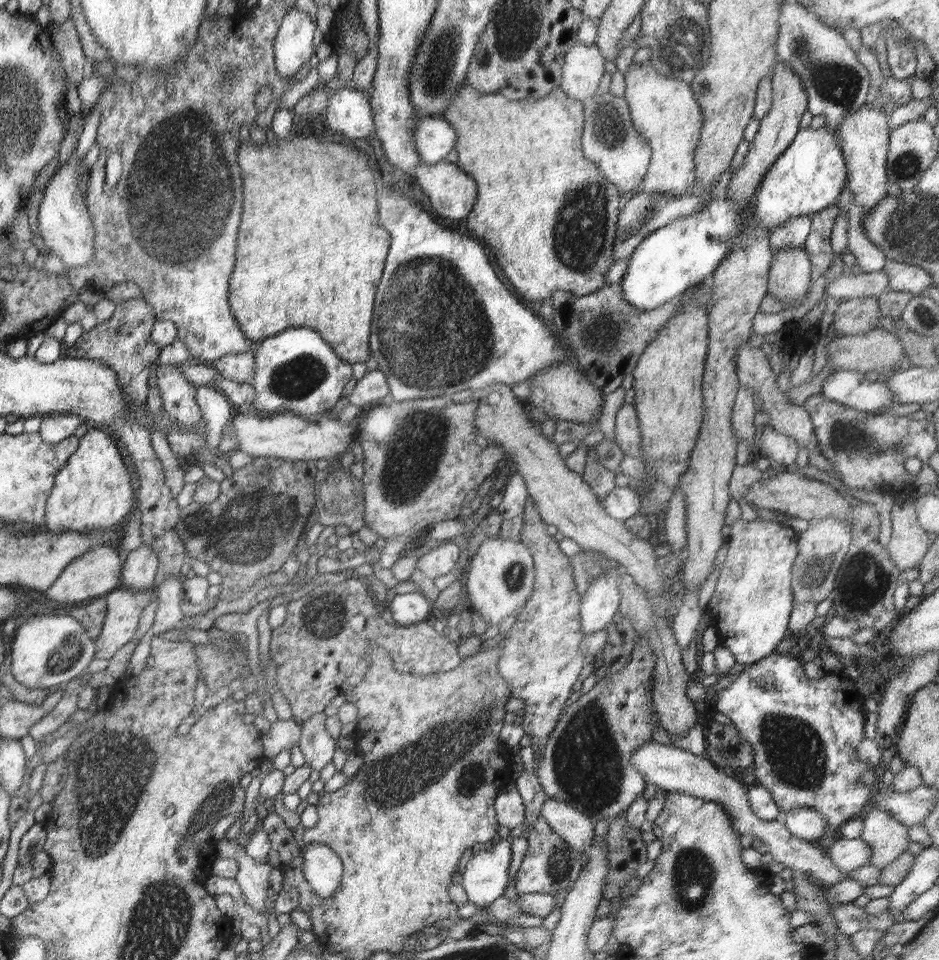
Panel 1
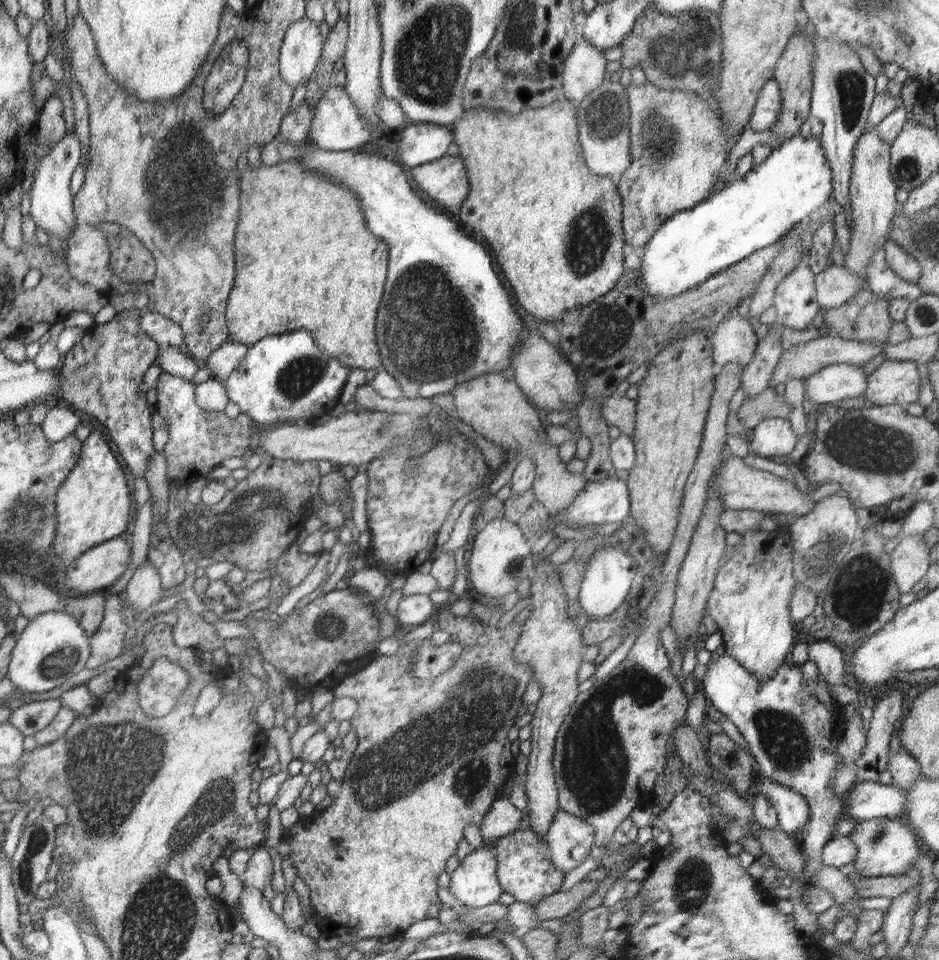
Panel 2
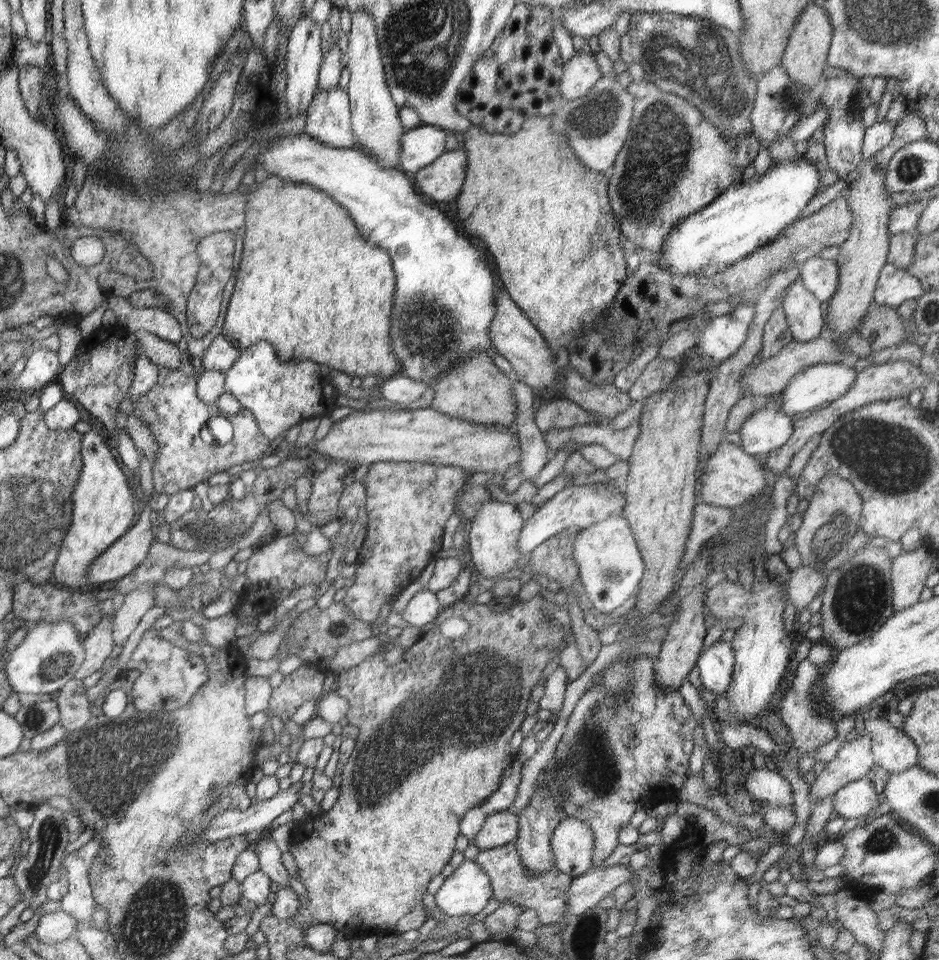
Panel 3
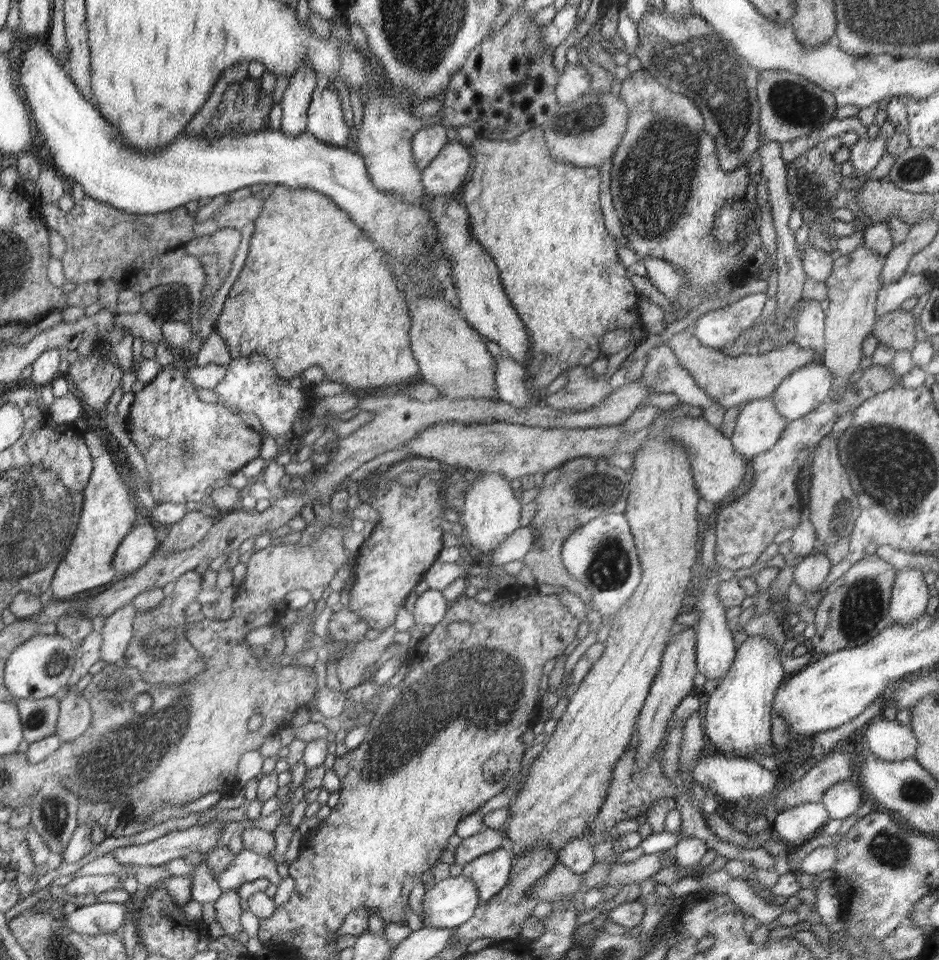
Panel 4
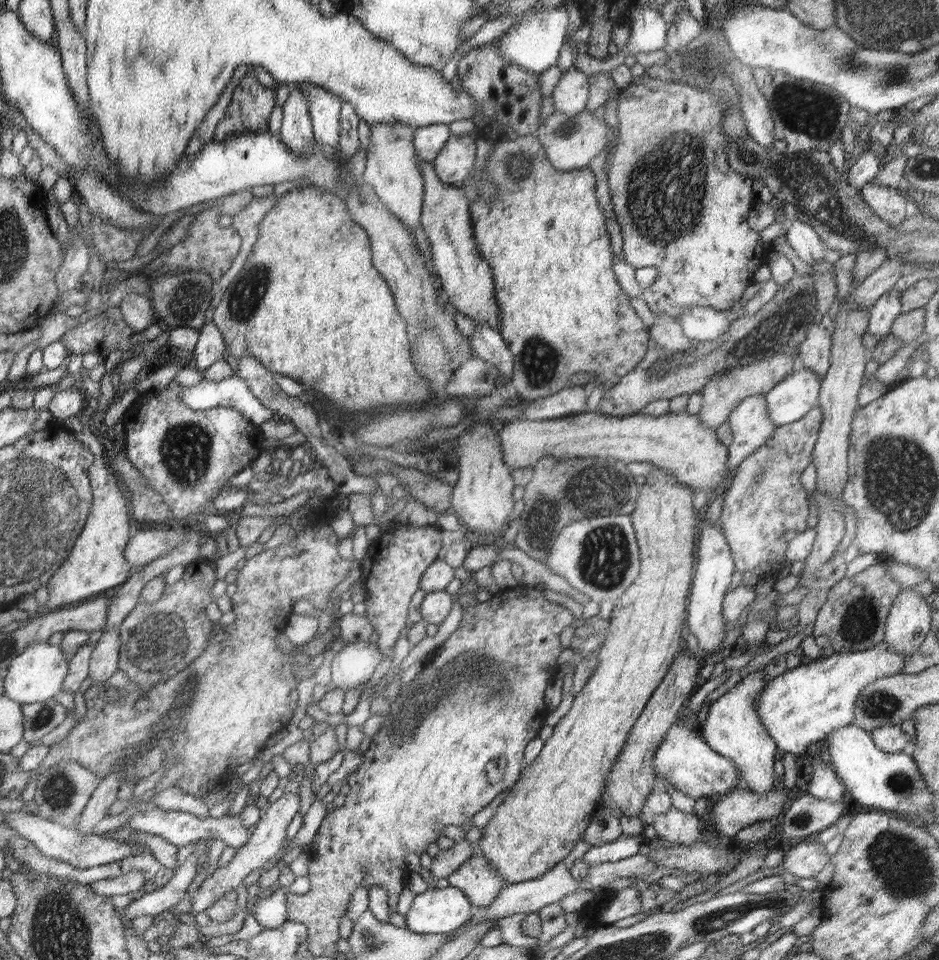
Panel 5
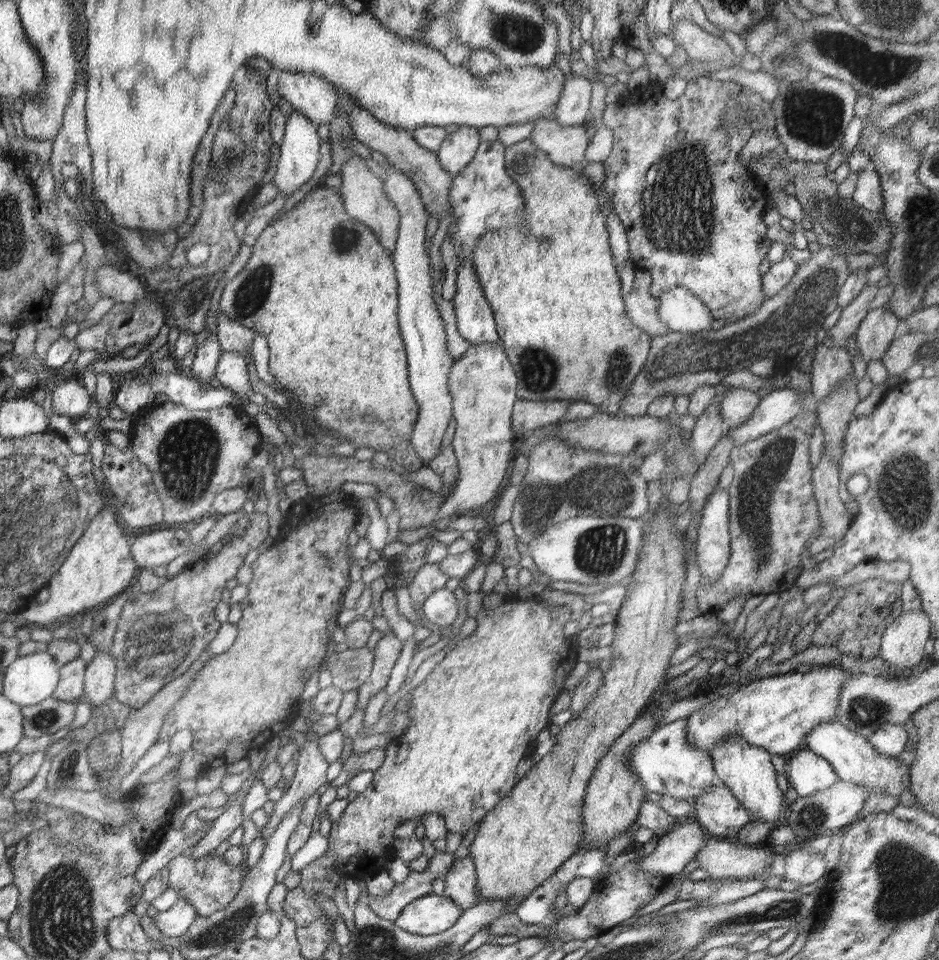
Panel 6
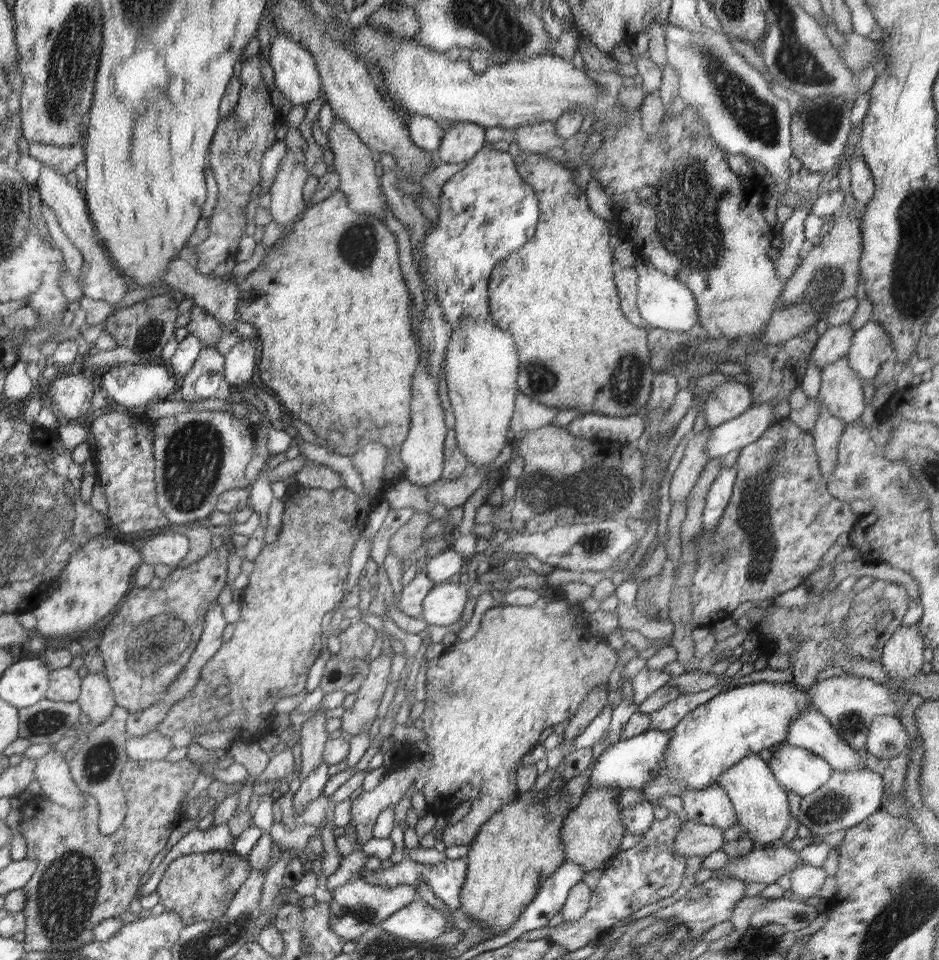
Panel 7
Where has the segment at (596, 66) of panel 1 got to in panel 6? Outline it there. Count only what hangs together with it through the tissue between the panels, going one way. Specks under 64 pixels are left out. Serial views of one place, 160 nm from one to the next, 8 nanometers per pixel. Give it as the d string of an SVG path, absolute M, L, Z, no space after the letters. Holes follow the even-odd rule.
M573 74L566 77L564 90L556 101L551 114L560 126L580 126L590 116L589 104L592 92L592 82L584 76Z

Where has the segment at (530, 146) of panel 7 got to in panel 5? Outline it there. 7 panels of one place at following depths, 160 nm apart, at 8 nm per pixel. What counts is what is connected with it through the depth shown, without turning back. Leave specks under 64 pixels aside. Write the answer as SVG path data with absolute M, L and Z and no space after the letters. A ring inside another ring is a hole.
M587 109L572 116L555 110L541 123L535 134L556 170L571 171L588 167L590 162L604 150L608 144L609 126L600 117L601 114Z

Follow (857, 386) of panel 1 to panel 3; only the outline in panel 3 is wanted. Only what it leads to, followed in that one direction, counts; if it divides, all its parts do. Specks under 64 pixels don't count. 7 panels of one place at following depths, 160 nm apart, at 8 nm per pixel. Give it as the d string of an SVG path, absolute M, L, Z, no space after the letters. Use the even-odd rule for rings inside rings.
M842 363L815 364L795 374L786 385L783 398L780 399L780 410L786 415L798 412L814 412L828 406L832 401L844 396L856 380L857 372L854 367Z

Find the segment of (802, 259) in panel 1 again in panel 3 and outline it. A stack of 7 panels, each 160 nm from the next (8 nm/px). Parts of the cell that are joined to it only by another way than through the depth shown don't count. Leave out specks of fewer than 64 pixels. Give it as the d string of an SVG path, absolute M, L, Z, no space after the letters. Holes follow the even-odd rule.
M800 279L785 292L781 307L793 340L805 343L820 337L820 329L825 324L825 303L810 293Z

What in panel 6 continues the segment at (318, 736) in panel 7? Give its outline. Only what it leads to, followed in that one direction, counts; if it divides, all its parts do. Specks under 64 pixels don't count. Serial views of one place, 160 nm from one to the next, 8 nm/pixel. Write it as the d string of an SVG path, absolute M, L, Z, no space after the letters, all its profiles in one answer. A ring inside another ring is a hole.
M311 734L305 746L299 750L299 757L296 759L298 768L290 787L275 802L273 812L268 815L268 822L259 834L264 840L271 838L291 808L329 782L326 776L330 764L322 756L323 749L319 748L317 740L318 736Z

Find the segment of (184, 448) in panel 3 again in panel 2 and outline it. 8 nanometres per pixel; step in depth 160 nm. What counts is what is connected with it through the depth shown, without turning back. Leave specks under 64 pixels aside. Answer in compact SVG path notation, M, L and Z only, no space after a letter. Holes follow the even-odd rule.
M162 371L152 392L154 410L158 411L166 421L169 430L169 441L163 455L167 458L167 475L170 481L190 484L199 479L206 479L209 472L226 458L246 457L244 452L250 446L252 434L258 430L254 418L240 413L236 419L230 419L224 411L221 422L212 422L210 412L202 412L202 408L194 402L194 383Z

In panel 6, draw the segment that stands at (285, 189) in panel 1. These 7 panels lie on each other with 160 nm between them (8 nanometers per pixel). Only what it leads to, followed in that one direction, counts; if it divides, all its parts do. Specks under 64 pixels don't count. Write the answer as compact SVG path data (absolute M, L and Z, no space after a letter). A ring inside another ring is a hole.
M322 185L311 190L305 198L293 208L280 215L272 225L268 225L258 235L251 257L246 266L227 283L220 297L219 309L228 315L234 322L262 334L268 342L270 350L269 371L277 378L277 388L284 391L289 397L296 398L306 408L306 413L316 418L322 425L325 433L335 435L342 441L351 441L359 448L370 447L377 451L387 452L390 460L397 462L397 468L407 472L415 472L422 468L421 458L415 454L411 436L414 423L418 416L419 404L412 394L407 373L407 352L399 329L399 304L397 297L397 277L393 257L386 247L379 241L378 235L364 223L354 219L347 213L341 194Z

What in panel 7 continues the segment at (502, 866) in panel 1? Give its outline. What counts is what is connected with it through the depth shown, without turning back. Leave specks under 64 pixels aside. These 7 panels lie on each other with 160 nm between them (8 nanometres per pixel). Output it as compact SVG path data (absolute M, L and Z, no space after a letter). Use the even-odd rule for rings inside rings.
M417 897L408 906L383 920L380 925L385 931L406 941L426 942L440 936L446 928L446 923L442 911Z

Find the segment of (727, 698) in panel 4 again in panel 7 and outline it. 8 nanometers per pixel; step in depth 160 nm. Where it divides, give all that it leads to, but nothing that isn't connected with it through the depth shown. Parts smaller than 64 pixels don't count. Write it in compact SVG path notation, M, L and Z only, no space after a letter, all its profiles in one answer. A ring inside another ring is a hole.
M749 754L745 756L734 766L724 770L716 783L727 792L727 797L731 800L737 814L737 824L748 831L756 846L768 845L782 838L790 820L788 795L787 790L772 774L768 766L767 755Z

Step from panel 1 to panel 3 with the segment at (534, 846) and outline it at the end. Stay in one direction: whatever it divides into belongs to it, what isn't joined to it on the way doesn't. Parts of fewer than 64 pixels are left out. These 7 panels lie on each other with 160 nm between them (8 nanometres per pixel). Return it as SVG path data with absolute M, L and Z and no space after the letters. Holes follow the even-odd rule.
M514 842L505 845L480 850L475 859L476 864L490 877L493 898L502 902L511 902L524 909L534 909L541 918L541 924L566 924L569 917L566 909L566 897L573 881L573 876L559 872L554 868L551 871L533 875L523 865Z

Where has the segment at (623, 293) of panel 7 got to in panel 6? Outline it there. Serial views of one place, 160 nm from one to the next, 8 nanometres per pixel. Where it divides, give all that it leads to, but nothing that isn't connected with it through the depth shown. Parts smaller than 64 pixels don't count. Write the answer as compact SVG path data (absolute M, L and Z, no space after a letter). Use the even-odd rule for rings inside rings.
M632 288L625 297L625 309L630 320L651 337L671 331L669 326L658 318L658 307L659 300L648 291L636 292Z

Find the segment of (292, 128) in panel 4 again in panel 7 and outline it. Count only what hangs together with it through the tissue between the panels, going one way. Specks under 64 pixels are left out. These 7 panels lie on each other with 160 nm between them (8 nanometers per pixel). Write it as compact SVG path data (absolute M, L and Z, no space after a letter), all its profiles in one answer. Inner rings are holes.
M287 148L268 194L271 199L269 209L273 221L285 226L286 230L299 220L299 215L308 207L308 202L302 197L302 188L309 176L304 164L304 155L303 150Z

